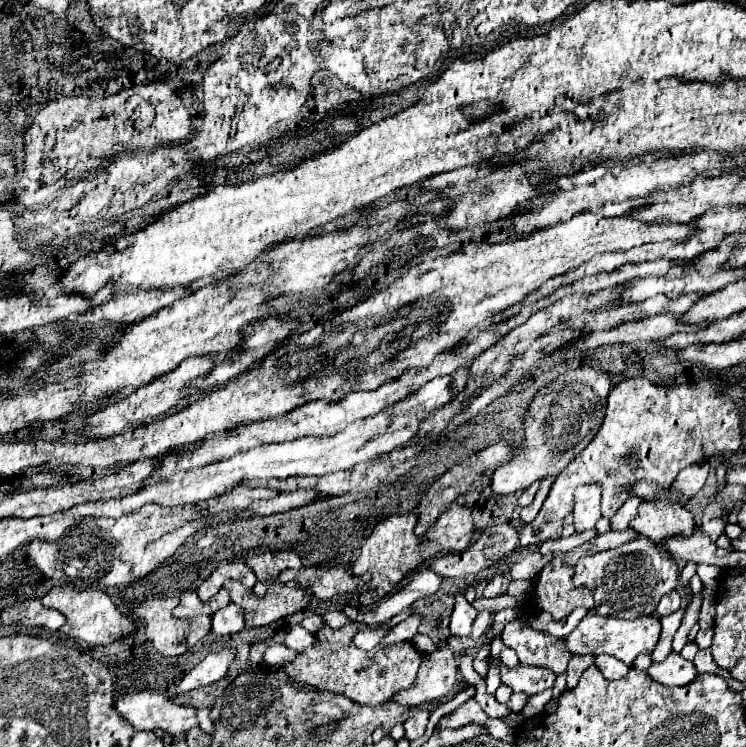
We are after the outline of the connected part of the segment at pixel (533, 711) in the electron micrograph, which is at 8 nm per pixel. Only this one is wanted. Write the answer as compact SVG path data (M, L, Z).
M547 689L546 693L540 693L529 698L527 704L521 711L522 715L528 719L533 719L542 715L545 712L545 706L550 701L550 697L553 697L552 689Z

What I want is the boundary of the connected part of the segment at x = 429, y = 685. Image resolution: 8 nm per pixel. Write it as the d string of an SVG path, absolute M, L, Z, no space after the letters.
M440 649L432 655L426 655L416 683L412 683L410 689L400 691L394 695L394 701L406 705L406 707L418 707L422 703L438 703L446 699L456 683L456 659L450 649Z

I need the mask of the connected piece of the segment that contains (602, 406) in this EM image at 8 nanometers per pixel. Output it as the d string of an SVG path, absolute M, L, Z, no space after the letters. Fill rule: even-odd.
M578 367L578 369L572 369L572 371L568 371L568 373L564 373L564 375L560 375L560 377L556 377L552 383L548 383L548 385L544 385L534 397L532 397L532 401L528 403L528 409L526 409L526 419L524 419L524 439L522 439L522 443L520 443L520 447L518 449L514 449L514 455L512 455L512 459L504 463L504 465L500 465L496 471L494 471L494 475L492 475L492 479L490 479L490 491L492 493L516 493L516 491L522 491L524 487L528 487L530 483L534 483L534 479L544 479L544 477L556 477L562 469L564 469L564 465L568 463L568 461L572 461L592 439L594 439L594 435L596 435L596 431L598 431L598 427L602 425L602 419L604 419L604 411L606 411L606 397L608 397L608 393L610 393L610 389L612 389L612 383L610 383L610 377L606 375L606 373L602 373L600 369L592 369L592 367ZM524 441L528 441L528 443L532 443L534 447L532 449L526 449L524 451Z

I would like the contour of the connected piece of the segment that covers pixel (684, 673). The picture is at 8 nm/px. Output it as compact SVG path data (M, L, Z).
M670 653L662 663L652 663L652 667L648 669L648 675L658 683L684 687L692 683L692 679L696 679L698 671L692 661L686 661L682 655Z

